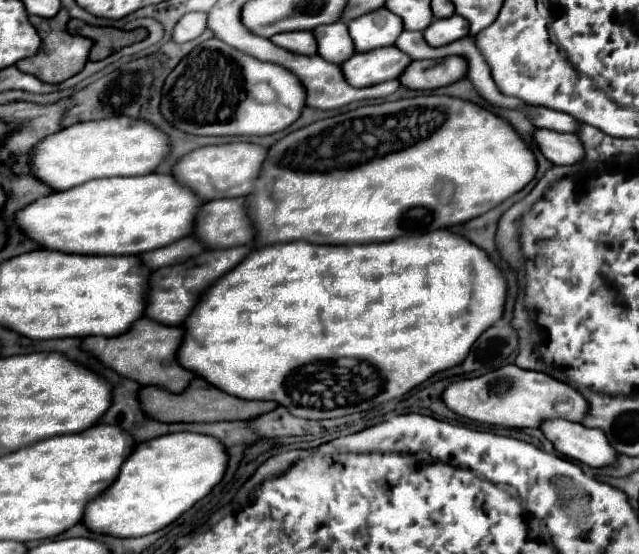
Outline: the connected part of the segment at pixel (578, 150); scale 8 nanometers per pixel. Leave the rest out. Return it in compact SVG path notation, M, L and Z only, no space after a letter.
M538 129L534 133L534 139L544 157L550 159L554 165L574 165L584 159L582 141L574 133L556 133L550 129Z

